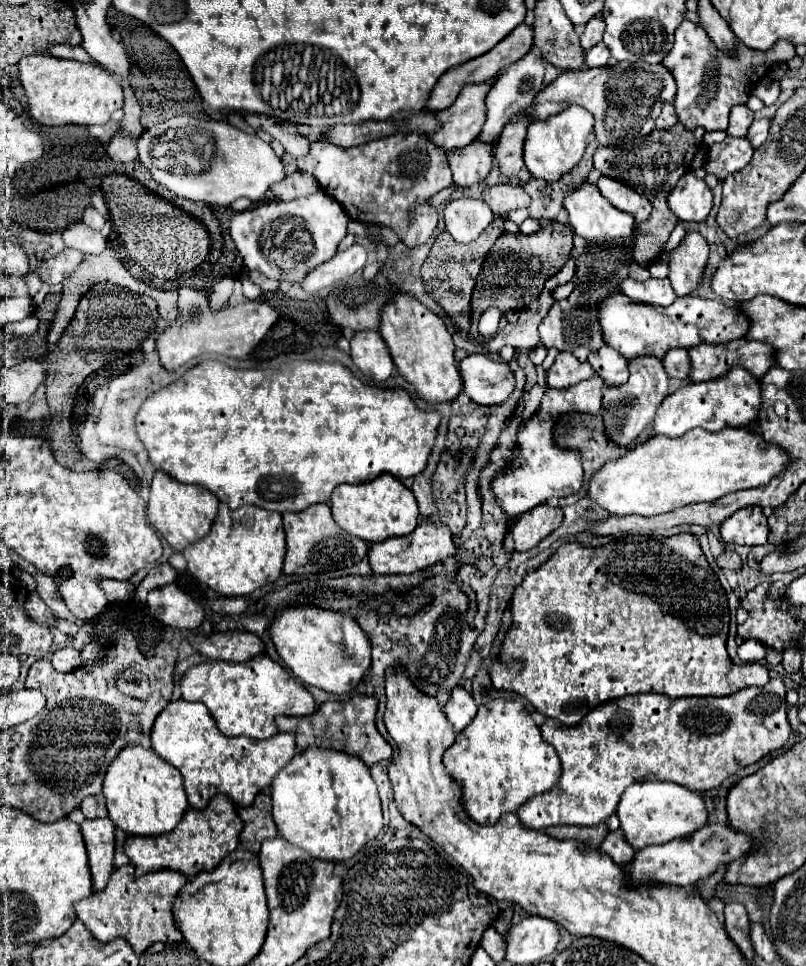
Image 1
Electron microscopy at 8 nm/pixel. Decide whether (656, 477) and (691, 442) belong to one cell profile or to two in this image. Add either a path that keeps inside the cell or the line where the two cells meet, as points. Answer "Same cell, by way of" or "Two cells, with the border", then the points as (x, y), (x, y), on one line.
Same cell, by way of (670, 457)

